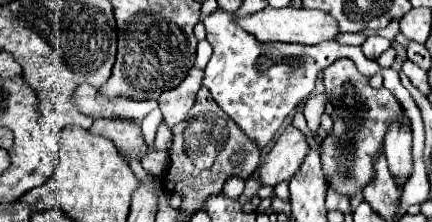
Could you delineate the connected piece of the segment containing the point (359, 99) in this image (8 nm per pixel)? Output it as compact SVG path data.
M344 57L344 59L336 59L336 61L328 67L328 69L324 69L324 87L326 87L328 95L330 95L332 105L334 105L334 115L332 115L332 119L334 119L334 133L332 133L330 137L326 137L326 139L324 139L324 143L322 143L322 153L320 153L322 169L324 169L324 175L326 175L326 181L328 181L328 185L330 185L330 187L334 187L338 193L352 195L352 193L356 193L356 191L362 191L362 189L364 189L364 185L368 183L368 179L372 179L372 161L374 161L376 153L380 153L380 149L382 149L382 141L384 141L384 135L386 135L388 123L390 123L390 121L394 121L394 119L404 119L404 121L408 121L408 119L404 117L404 113L402 113L402 105L396 101L396 97L394 97L388 89L372 89L372 87L368 85L368 77L364 77L364 75L356 69L356 65L354 65L354 61L352 61L352 59L346 59L346 57Z

